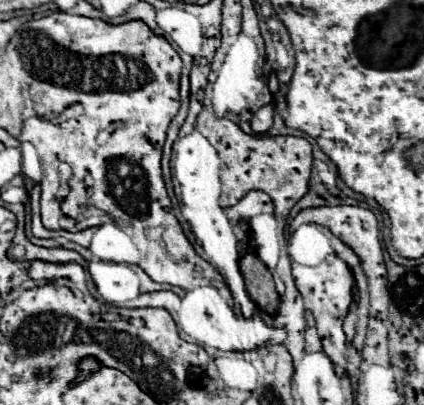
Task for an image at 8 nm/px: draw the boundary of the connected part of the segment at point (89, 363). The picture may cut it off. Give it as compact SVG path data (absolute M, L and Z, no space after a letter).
M86 356L86 358L82 358L82 360L78 362L78 376L74 378L74 384L78 384L78 382L86 380L86 376L90 376L92 372L96 372L98 368L102 368L102 362L94 360L92 356Z

